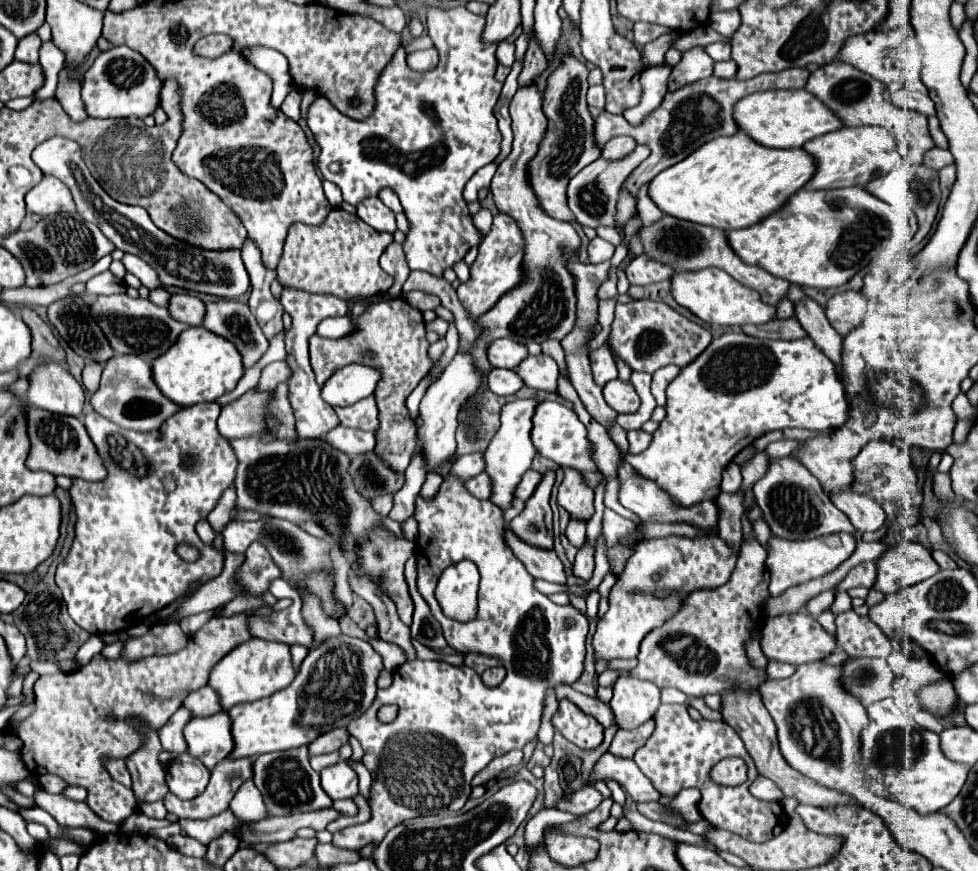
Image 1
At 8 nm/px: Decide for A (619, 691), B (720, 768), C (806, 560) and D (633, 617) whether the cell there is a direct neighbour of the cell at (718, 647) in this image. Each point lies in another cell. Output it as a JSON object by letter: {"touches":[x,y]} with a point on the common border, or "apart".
{"A":{"touches":[646,680]},"B":"apart","C":{"touches":[768,572]},"D":{"touches":[684,599]}}

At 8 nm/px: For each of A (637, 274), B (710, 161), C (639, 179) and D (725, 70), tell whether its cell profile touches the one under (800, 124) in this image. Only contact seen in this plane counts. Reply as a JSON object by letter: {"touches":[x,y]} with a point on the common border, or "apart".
{"A":"apart","B":{"touches":[766,146]},"C":{"touches":[757,92]},"D":"apart"}

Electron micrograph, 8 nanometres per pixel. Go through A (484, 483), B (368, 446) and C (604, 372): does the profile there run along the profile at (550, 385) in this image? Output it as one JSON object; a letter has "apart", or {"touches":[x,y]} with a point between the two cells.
{"A":"apart","B":"apart","C":"apart"}

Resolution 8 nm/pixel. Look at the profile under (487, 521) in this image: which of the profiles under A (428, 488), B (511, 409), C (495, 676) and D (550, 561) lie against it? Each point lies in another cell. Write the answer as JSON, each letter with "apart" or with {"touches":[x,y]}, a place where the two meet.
{"A":{"touches":[436,491]},"B":{"touches":[496,505]},"C":{"touches":[499,684]},"D":{"touches":[515,555]}}

